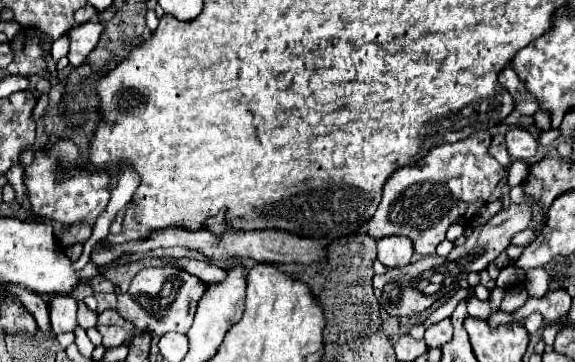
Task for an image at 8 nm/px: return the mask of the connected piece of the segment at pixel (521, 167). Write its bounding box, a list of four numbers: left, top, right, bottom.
[507,162,529,186]

